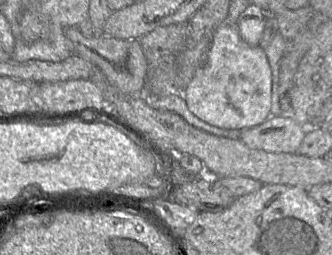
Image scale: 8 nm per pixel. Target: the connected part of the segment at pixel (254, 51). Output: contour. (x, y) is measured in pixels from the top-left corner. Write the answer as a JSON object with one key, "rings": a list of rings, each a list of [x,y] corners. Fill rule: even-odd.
{"rings":[[[222,23],[213,34],[205,63],[183,90],[183,97],[194,115],[219,128],[245,130],[263,123],[271,116],[271,69],[264,50],[244,42],[236,24]]]}

